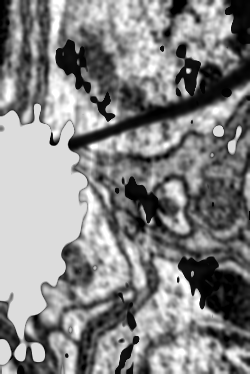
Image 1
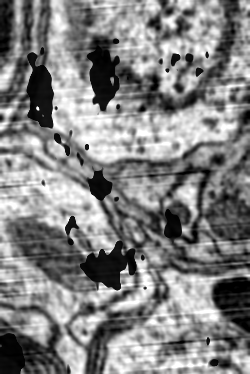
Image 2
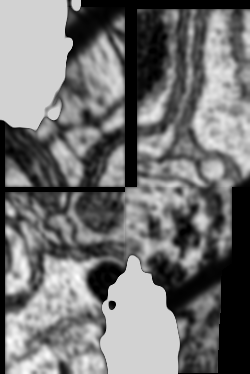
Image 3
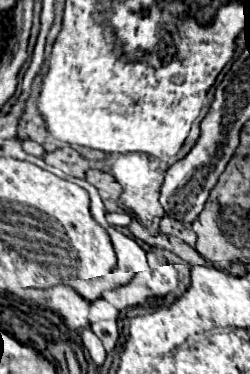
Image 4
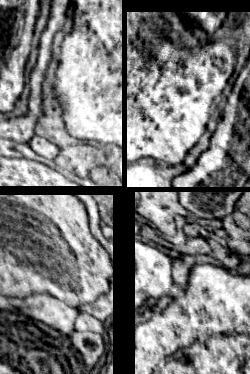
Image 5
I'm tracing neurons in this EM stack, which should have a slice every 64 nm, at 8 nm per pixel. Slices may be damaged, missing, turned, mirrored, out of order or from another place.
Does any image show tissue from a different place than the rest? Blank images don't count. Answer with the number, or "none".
none

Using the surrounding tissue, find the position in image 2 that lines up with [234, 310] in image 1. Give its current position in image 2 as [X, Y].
[239, 318]

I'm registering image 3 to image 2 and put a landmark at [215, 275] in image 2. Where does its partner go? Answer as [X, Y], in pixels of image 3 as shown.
[79, 262]

